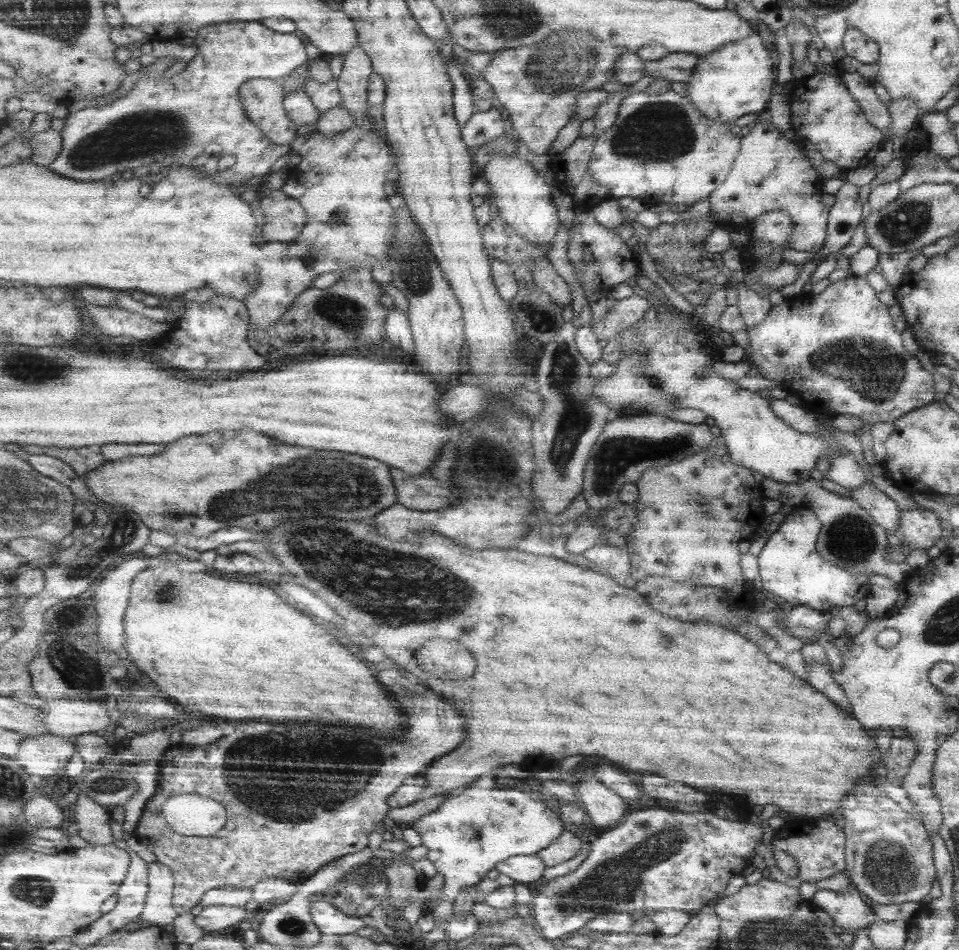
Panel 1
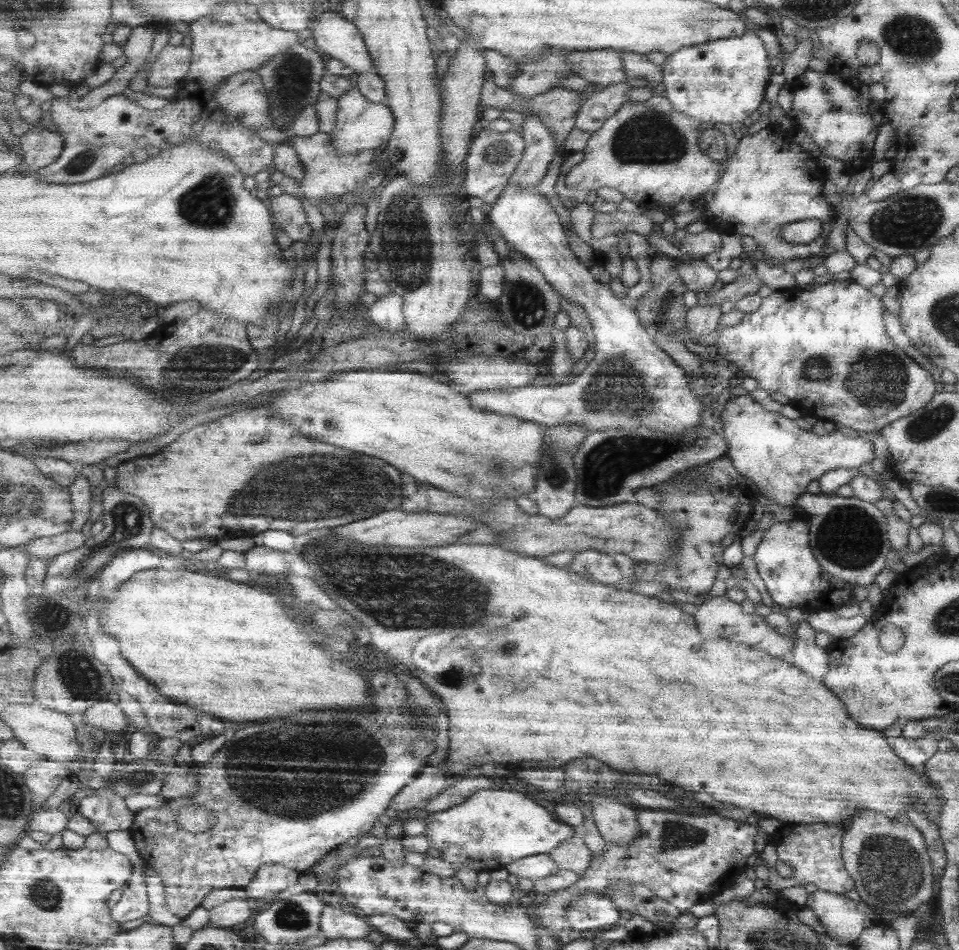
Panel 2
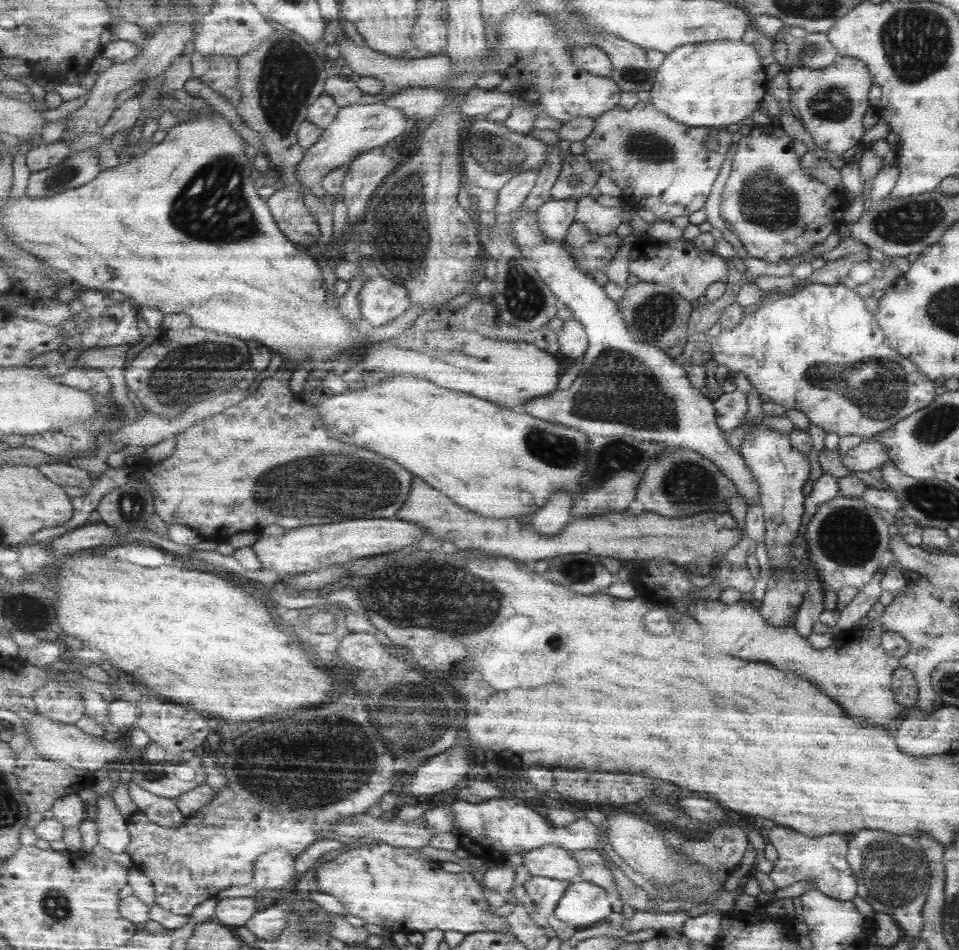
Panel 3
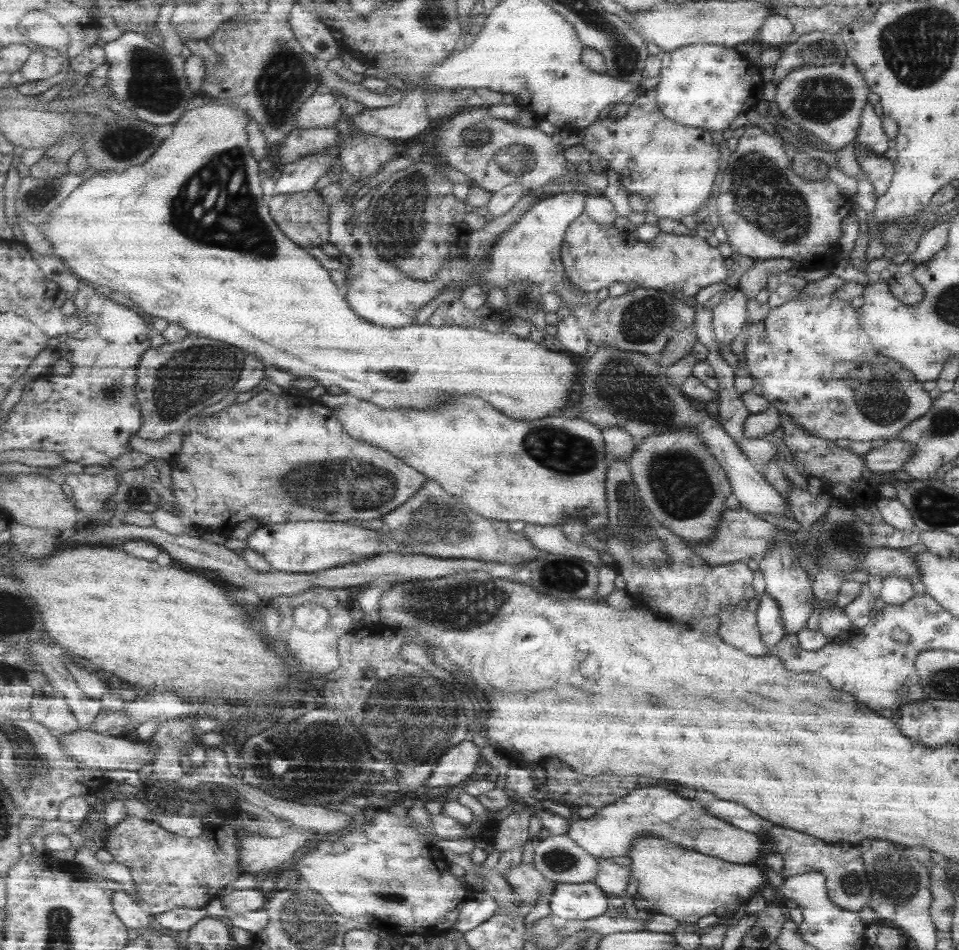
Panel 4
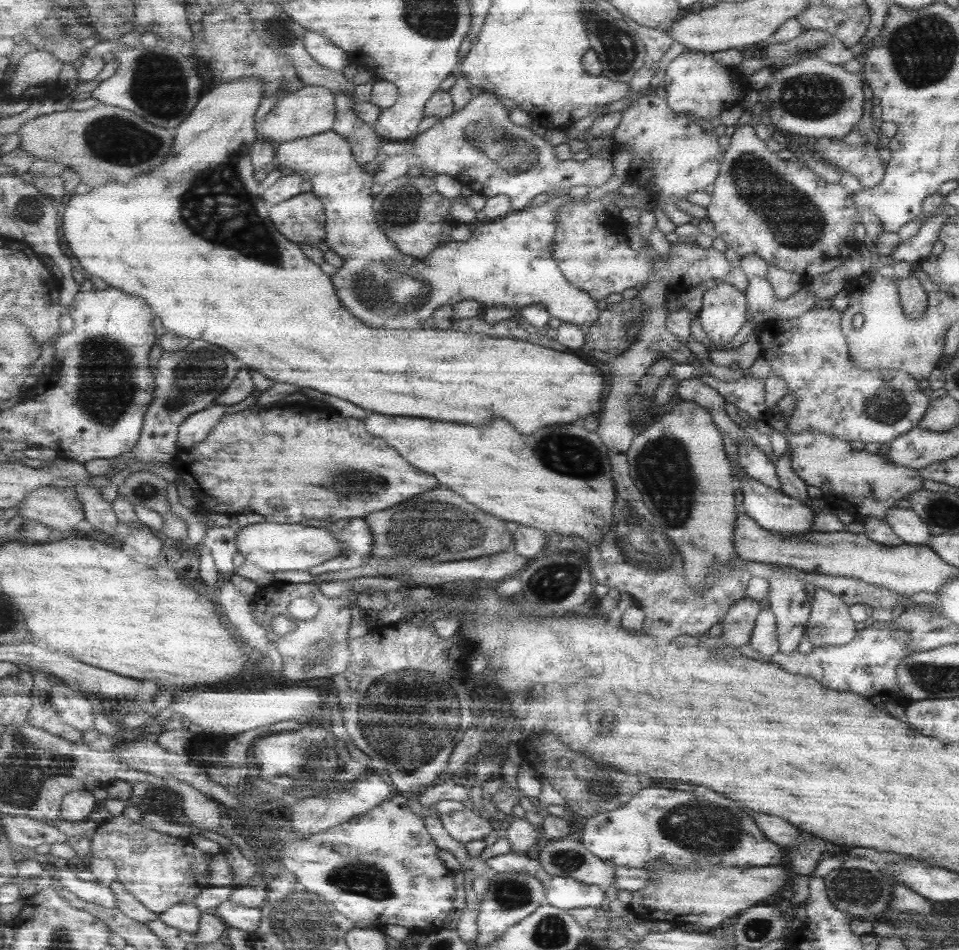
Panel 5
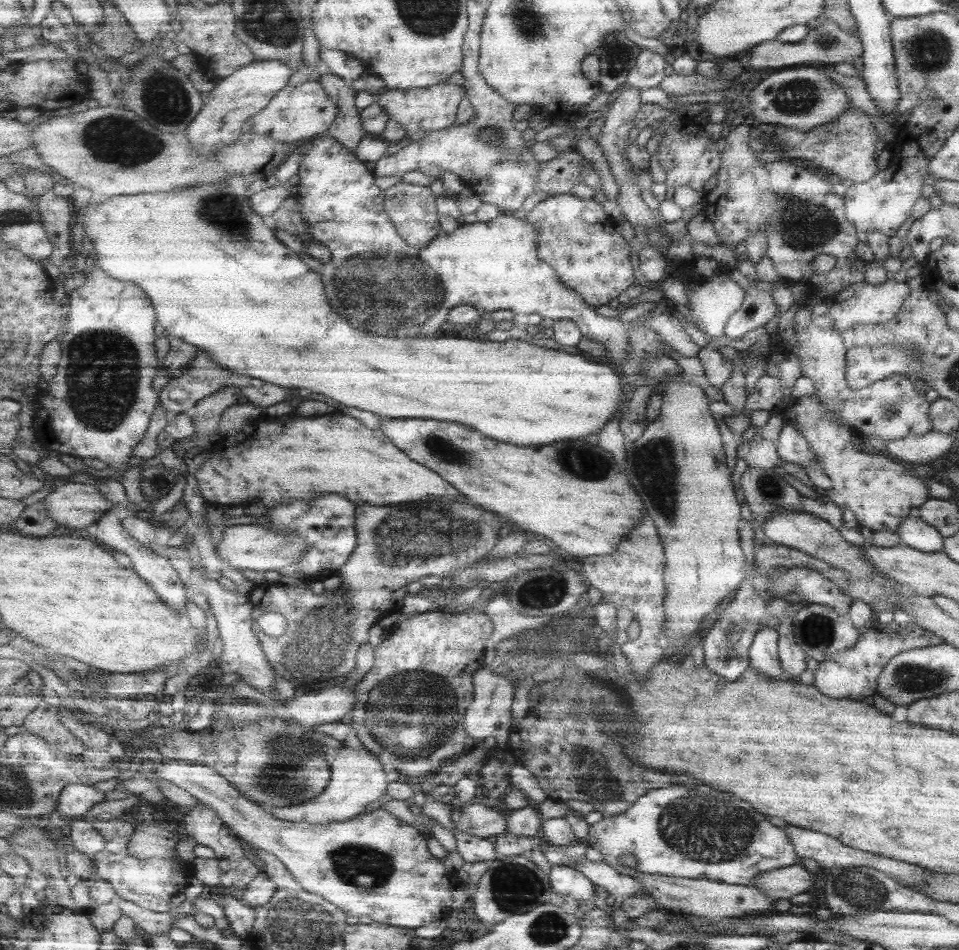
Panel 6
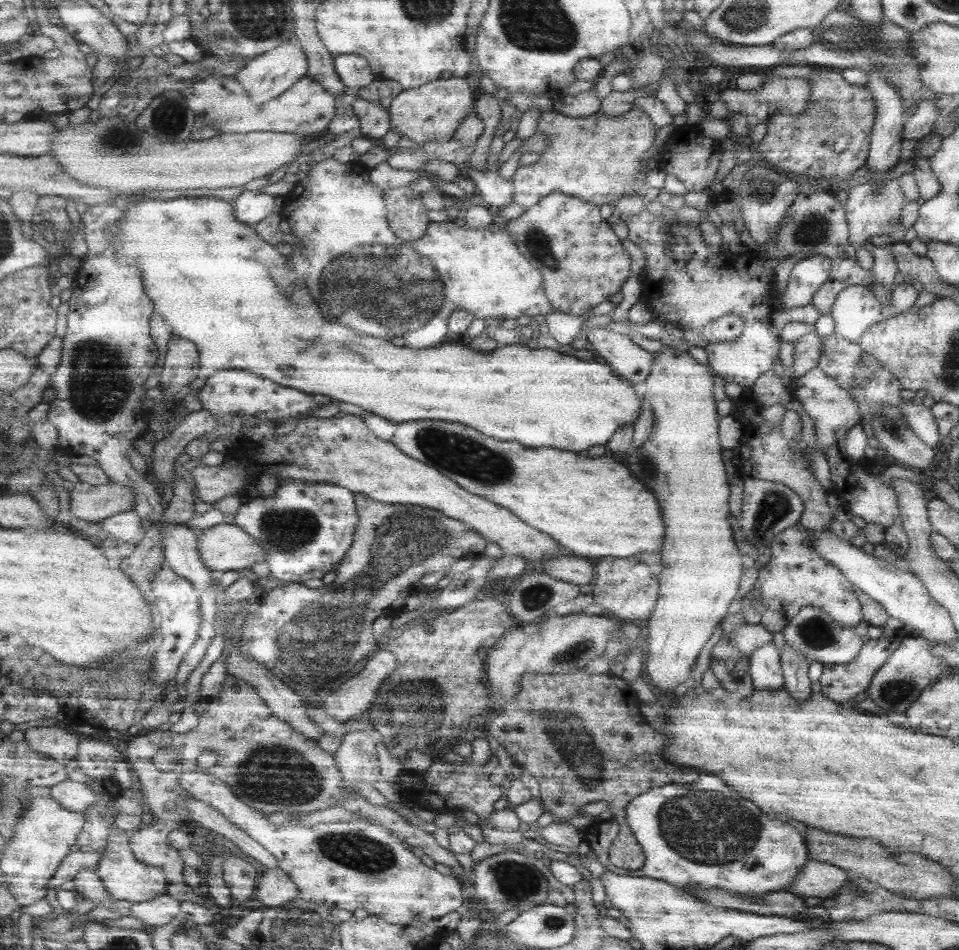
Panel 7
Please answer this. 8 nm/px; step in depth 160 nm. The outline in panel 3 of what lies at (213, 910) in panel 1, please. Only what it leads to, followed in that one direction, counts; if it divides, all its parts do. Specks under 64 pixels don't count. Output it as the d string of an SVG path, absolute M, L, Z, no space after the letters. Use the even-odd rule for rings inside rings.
M251 896L221 900L216 907L212 922L234 929L245 927L245 924L259 911L259 906L265 906L265 904L257 904L257 900L259 898Z

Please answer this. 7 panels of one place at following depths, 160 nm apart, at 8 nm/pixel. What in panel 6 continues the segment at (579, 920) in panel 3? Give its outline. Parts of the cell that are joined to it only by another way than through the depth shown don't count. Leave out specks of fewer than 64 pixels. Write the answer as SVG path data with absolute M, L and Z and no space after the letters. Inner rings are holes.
M557 865L552 867L552 870L549 872L549 875L554 895L559 897L564 896L573 898L579 903L581 901L595 899L595 884L593 884L592 880L589 880L588 876L585 876L575 867Z

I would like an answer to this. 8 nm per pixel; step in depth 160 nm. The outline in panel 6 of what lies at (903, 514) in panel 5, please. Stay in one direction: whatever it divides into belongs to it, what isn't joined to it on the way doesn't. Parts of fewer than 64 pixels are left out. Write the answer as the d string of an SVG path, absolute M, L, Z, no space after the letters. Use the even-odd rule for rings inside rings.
M906 518L896 530L898 546L909 547L923 553L939 553L943 537L921 519Z

